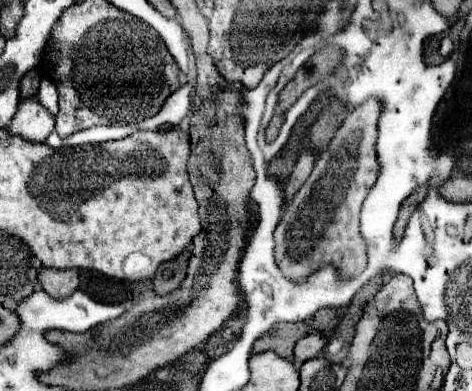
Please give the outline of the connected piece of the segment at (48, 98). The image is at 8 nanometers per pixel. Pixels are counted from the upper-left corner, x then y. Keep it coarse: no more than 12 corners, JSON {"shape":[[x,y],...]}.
{"shape":[[43,79],[37,101],[55,117],[57,91],[49,79]]}

